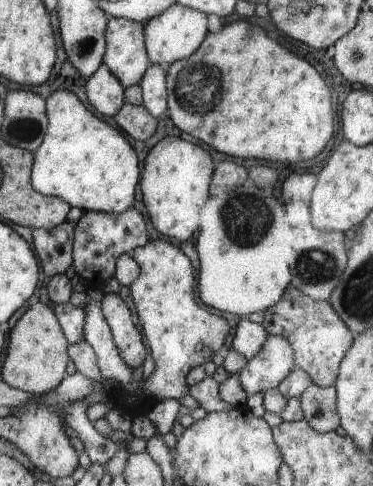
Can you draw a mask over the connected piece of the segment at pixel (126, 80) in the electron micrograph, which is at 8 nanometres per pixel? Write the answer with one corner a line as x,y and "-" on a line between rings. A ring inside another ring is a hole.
110,17
105,36
107,50
104,65
125,87
139,84
151,68
144,23
123,17

